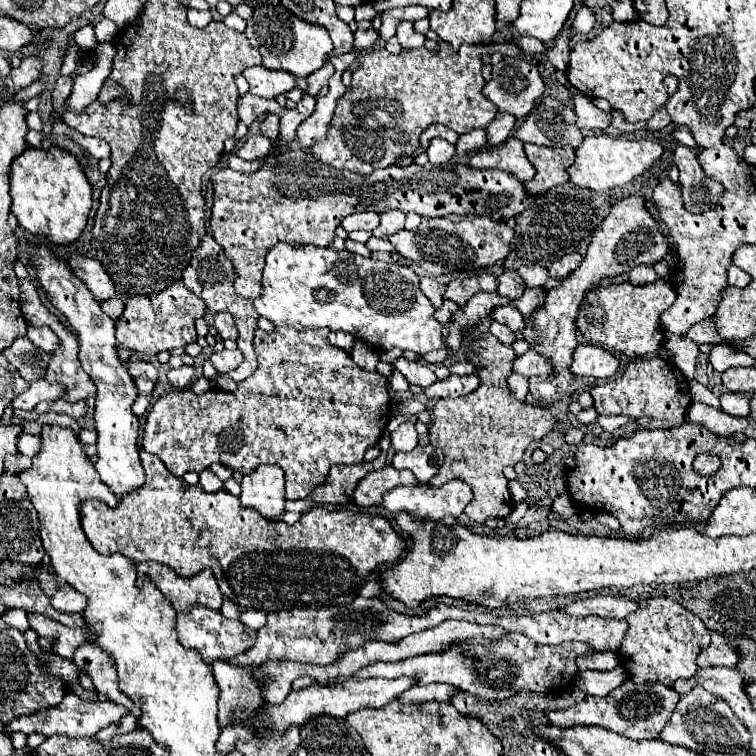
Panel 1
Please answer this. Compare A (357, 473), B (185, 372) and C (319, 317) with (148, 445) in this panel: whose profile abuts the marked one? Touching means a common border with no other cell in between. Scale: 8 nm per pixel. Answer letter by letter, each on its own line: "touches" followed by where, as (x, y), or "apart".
A: touches (328, 474)
B: touches (179, 389)
C: touches (304, 329)

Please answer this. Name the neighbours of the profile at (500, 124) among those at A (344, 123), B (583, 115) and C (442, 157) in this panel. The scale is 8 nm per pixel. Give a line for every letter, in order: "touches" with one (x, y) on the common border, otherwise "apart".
A: touches (492, 119)
B: apart
C: apart

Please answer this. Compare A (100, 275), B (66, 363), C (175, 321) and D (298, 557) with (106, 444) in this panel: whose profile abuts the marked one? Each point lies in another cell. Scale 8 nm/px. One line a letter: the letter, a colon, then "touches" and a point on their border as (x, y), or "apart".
A: touches (82, 281)
B: touches (84, 369)
C: touches (115, 333)
D: touches (144, 475)

